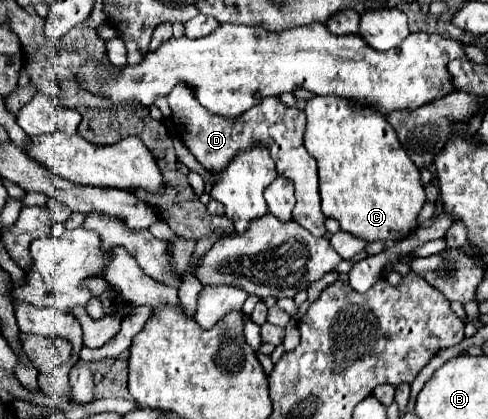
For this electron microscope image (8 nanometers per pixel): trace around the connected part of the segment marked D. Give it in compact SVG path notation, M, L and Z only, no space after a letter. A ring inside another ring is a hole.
M187 83L175 85L175 89L167 95L167 99L171 107L171 121L175 125L175 133L197 157L197 161L211 173L223 169L223 165L227 165L227 161L231 161L235 153L249 149L255 143L265 145L271 151L271 159L277 165L277 173L295 183L297 203L293 209L293 219L299 221L299 225L303 225L307 231L315 233L315 237L325 235L325 225L323 225L325 215L319 203L317 161L315 157L309 155L309 151L303 145L305 123L307 123L305 111L299 111L297 107L287 107L277 95L273 95L239 117L219 117L203 109L203 105L199 105L195 91Z

